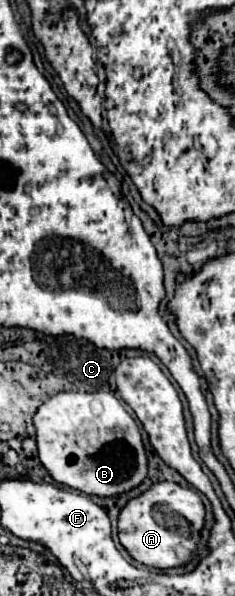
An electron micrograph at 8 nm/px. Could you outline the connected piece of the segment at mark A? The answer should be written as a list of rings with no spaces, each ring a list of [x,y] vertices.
[[[157,481],[145,493],[129,499],[121,507],[117,531],[121,545],[135,561],[147,567],[167,569],[191,561],[203,521],[205,507],[193,489],[171,481]]]

